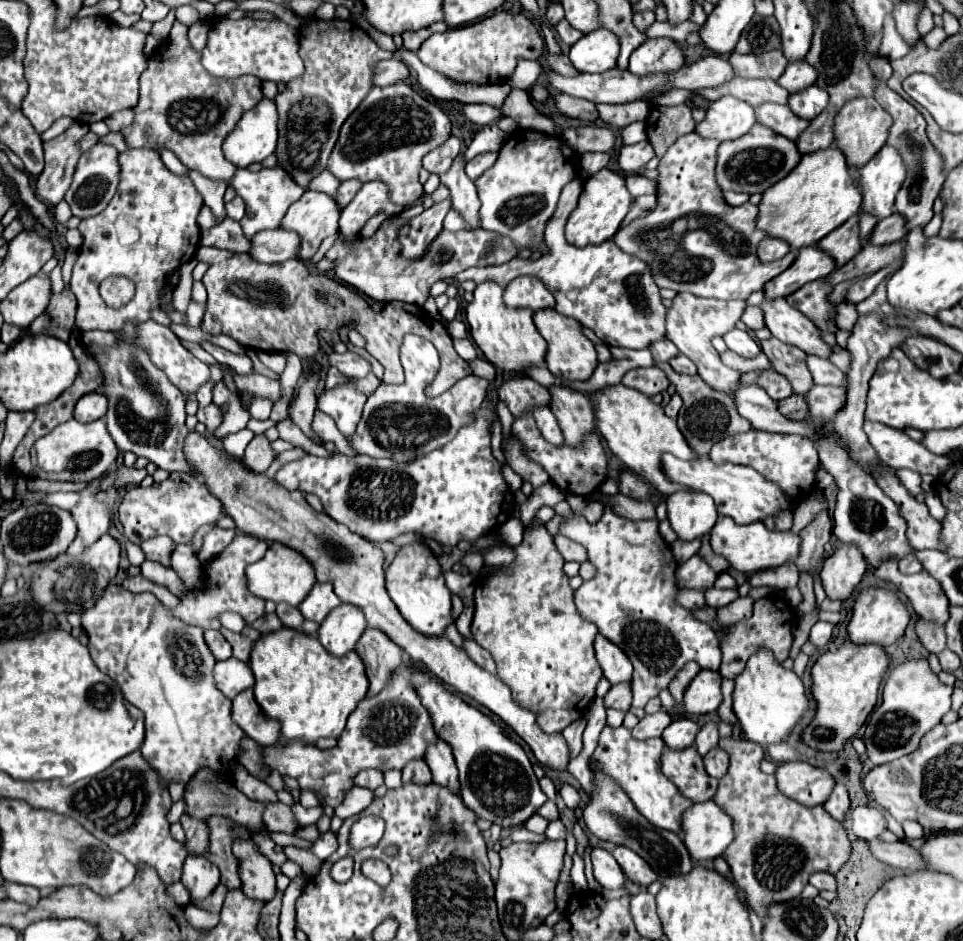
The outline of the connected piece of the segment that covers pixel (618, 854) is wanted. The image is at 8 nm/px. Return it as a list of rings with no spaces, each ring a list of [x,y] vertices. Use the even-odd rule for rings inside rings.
[[[616,846],[616,850],[612,852],[612,856],[616,858],[616,862],[620,864],[622,872],[626,874],[626,878],[634,884],[640,884],[640,886],[648,886],[652,882],[656,882],[656,872],[636,854],[632,852],[630,848],[626,846]]]

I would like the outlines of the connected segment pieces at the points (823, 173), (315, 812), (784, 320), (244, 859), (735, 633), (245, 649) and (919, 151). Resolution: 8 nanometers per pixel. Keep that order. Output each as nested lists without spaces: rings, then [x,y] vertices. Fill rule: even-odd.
[[[826,148],[804,154],[798,166],[782,182],[762,194],[756,228],[766,232],[766,236],[788,242],[790,248],[800,250],[818,244],[826,234],[842,226],[850,216],[858,214],[860,202],[862,194],[858,194],[858,188],[854,186],[844,154],[838,148]],[[772,208],[776,208],[774,218],[770,214]]]
[[[294,804],[294,806],[292,806],[292,812],[296,814],[296,818],[298,818],[298,822],[300,822],[302,826],[312,826],[312,824],[316,824],[316,822],[320,820],[320,816],[322,816],[322,806],[302,808],[300,804]]]
[[[784,298],[764,300],[760,308],[764,310],[764,322],[768,330],[778,340],[786,344],[794,344],[806,354],[814,354],[822,358],[828,358],[832,354],[832,346],[828,346],[822,340],[820,330],[814,326],[814,322],[810,322],[808,316],[792,308]]]
[[[236,840],[232,846],[234,854],[240,860],[240,878],[242,892],[254,900],[268,902],[276,894],[276,878],[272,872],[272,862],[264,858],[254,840]]]
[[[762,598],[754,602],[754,612],[748,620],[734,624],[734,628],[728,628],[724,634],[720,632],[720,628],[716,628],[716,608],[712,606],[704,606],[698,610],[692,610],[694,618],[698,618],[704,624],[710,624],[710,628],[714,628],[714,632],[720,636],[720,650],[722,650],[722,666],[720,666],[720,674],[724,678],[736,678],[744,666],[746,660],[756,652],[758,646],[766,646],[774,652],[778,662],[784,662],[790,654],[790,646],[792,646],[792,620],[794,614],[790,610],[790,606],[786,606],[784,602],[774,602],[770,598]]]
[[[220,628],[222,636],[232,644],[232,650],[234,650],[234,656],[238,660],[244,660],[248,662],[248,656],[250,656],[250,650],[252,650],[252,644],[260,638],[260,632],[252,630],[252,628],[244,628],[240,634],[236,632],[230,632],[226,628]]]
[[[876,56],[874,64],[870,64],[870,68],[874,68],[874,78],[876,78],[874,98],[894,120],[890,126],[886,144],[892,148],[898,148],[898,152],[902,154],[902,160],[906,164],[906,180],[904,180],[904,184],[896,196],[896,210],[900,214],[904,214],[904,218],[908,220],[908,228],[912,230],[916,226],[928,224],[934,216],[932,204],[934,204],[936,196],[940,194],[940,188],[942,188],[944,178],[946,178],[942,172],[942,156],[940,156],[940,152],[934,152],[934,146],[930,144],[930,140],[926,136],[926,120],[922,118],[922,114],[910,102],[906,102],[900,94],[892,92],[886,86],[886,80],[892,76],[890,60],[884,56]]]

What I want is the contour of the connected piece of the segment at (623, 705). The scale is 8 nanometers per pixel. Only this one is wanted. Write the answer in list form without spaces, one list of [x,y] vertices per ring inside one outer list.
[[[614,684],[608,694],[604,696],[604,706],[606,708],[616,708],[616,710],[630,710],[630,700],[632,700],[632,690],[630,684]]]

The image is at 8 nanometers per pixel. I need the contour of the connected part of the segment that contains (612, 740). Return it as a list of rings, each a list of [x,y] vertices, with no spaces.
[[[604,726],[604,730],[600,732],[600,742],[598,748],[592,754],[592,766],[604,770],[606,774],[614,776],[620,786],[626,790],[626,794],[630,796],[630,800],[634,802],[634,806],[638,808],[638,812],[642,816],[646,816],[652,824],[656,824],[658,828],[670,830],[680,834],[682,832],[682,814],[684,810],[688,810],[692,806],[692,802],[688,798],[684,798],[678,788],[662,774],[660,770],[660,756],[664,752],[666,744],[662,738],[654,738],[654,740],[634,740],[630,730],[626,726]]]

